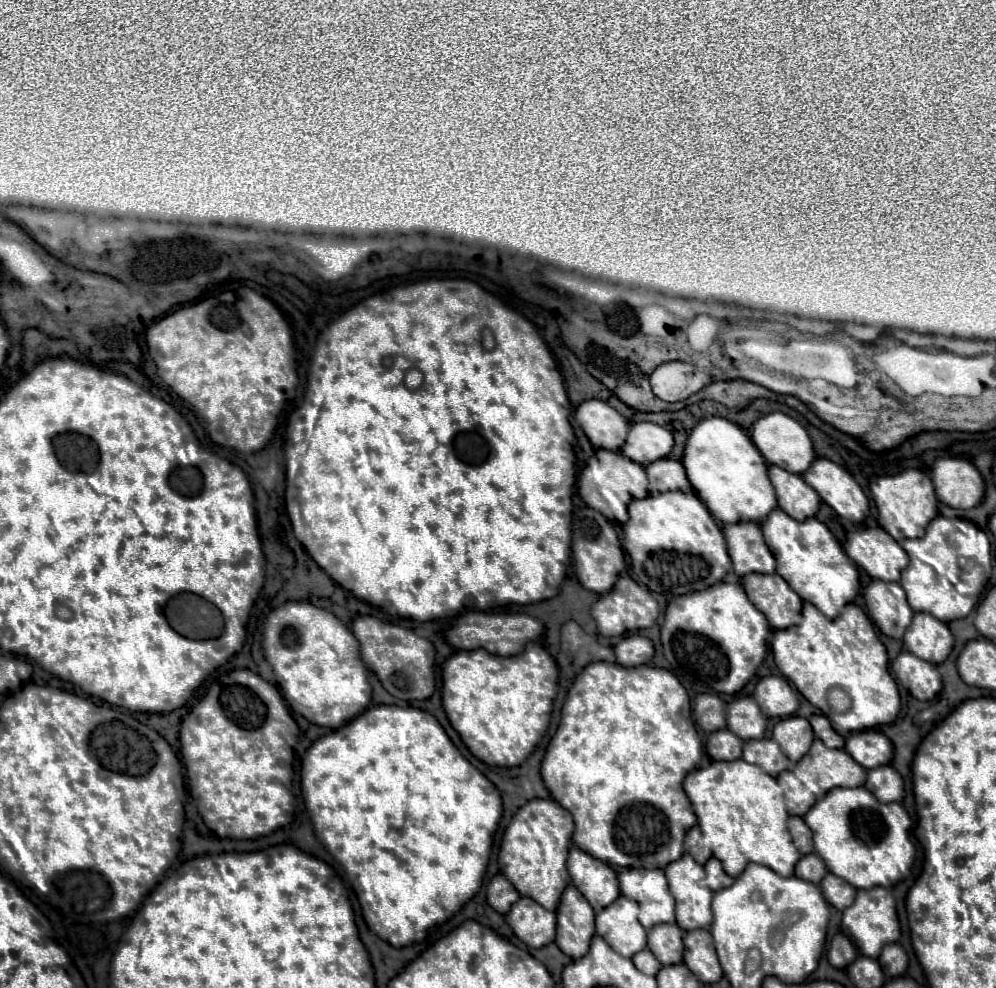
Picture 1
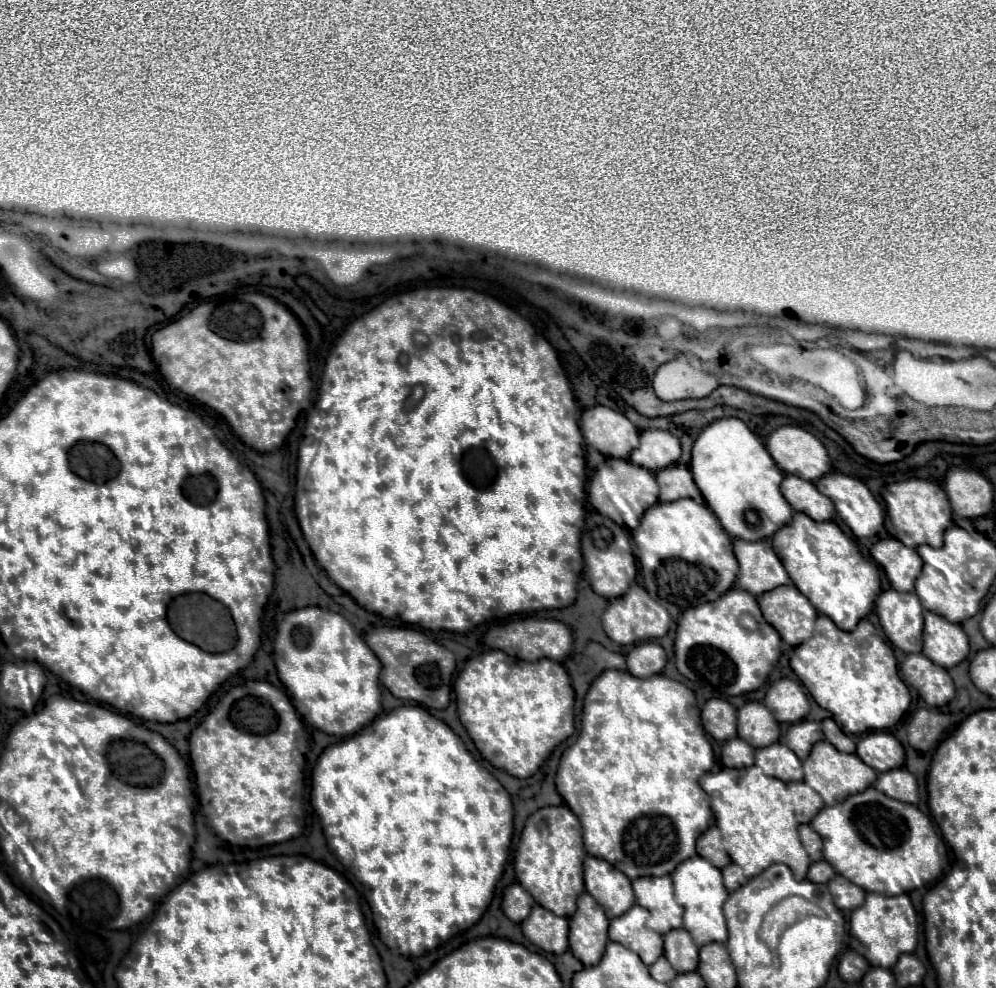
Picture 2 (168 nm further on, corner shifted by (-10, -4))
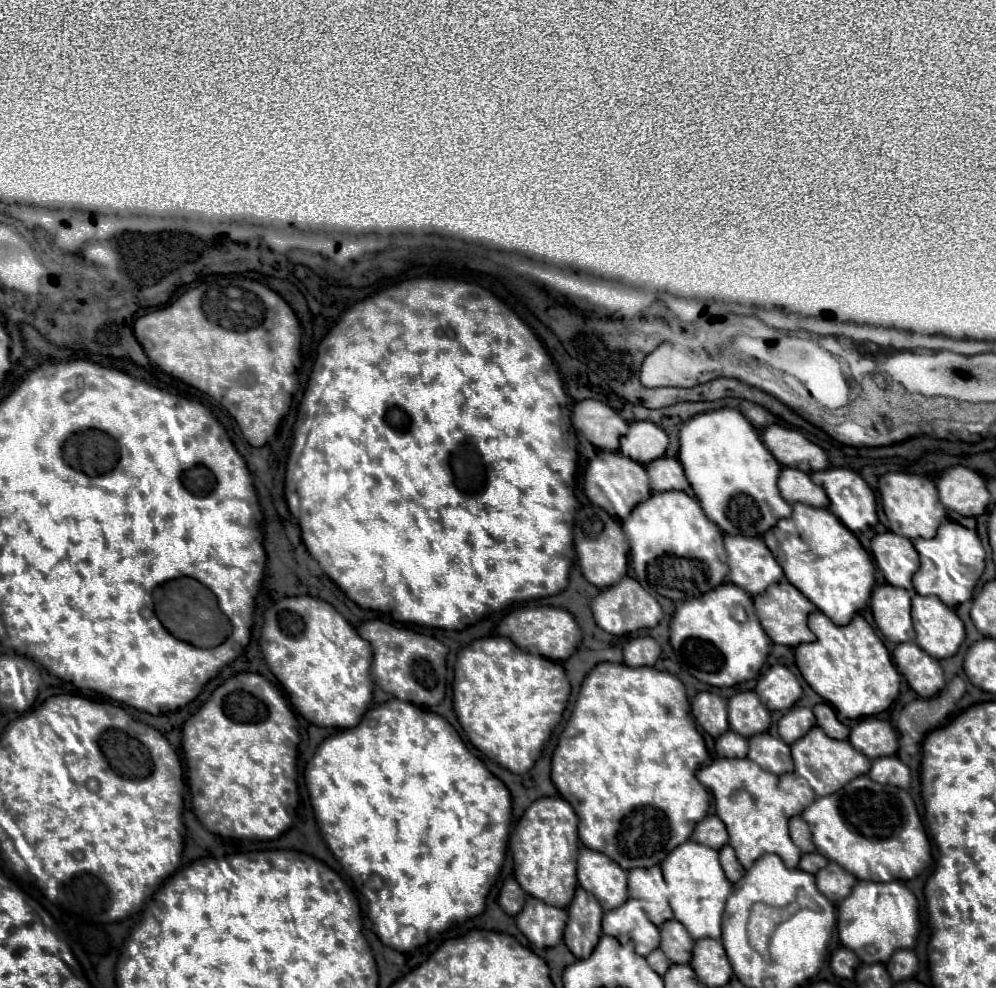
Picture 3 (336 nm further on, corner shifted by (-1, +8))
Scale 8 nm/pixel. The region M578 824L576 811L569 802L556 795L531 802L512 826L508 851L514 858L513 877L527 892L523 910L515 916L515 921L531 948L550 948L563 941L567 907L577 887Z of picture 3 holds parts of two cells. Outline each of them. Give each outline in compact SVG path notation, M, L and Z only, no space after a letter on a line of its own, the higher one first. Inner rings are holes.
M559 795L534 800L513 824L508 843L514 858L513 877L527 895L563 909L571 904L577 887L578 824L576 811Z
M527 895L523 910L515 916L517 928L526 936L531 948L550 948L563 941L567 909L549 906Z

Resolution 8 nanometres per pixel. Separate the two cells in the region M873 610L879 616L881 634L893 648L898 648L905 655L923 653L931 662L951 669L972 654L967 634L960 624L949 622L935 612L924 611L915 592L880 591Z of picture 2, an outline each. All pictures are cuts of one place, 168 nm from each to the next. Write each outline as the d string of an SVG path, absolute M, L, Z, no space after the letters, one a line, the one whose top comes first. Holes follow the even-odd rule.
M880 591L874 602L881 634L905 655L920 654L923 648L924 609L915 592Z
M924 611L922 653L931 662L937 663L946 669L960 665L960 663L963 663L972 654L969 643L967 634L963 631L960 624L949 622L944 616L935 612Z

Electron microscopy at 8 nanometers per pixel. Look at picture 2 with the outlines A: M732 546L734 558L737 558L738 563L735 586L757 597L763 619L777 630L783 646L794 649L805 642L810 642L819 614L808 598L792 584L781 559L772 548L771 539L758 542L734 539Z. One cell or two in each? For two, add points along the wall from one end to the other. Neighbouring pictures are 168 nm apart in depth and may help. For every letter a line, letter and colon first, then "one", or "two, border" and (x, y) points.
A: two, border (791, 583), (778, 585), (757, 597)

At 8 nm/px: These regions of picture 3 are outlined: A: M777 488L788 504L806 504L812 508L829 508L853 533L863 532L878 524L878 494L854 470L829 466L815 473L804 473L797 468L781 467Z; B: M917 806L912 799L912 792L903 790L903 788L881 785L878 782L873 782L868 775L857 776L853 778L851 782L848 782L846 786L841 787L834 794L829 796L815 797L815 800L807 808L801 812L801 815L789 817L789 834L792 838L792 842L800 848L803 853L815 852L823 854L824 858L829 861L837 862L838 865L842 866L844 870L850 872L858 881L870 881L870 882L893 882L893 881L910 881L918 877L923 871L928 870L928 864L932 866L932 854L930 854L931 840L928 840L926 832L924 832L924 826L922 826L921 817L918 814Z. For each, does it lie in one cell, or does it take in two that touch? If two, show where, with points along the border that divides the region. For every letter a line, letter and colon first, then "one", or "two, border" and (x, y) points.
A: two, border (809, 475), (828, 498), (828, 507)
B: two, border (801, 815), (801, 818), (809, 828), (811, 840), (816, 850)

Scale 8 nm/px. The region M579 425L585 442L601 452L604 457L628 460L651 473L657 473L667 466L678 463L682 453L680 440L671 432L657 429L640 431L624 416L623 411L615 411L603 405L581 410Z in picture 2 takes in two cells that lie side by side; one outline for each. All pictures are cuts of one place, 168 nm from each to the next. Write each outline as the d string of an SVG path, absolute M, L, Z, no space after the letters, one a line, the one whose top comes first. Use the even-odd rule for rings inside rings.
M592 406L581 410L579 425L585 442L604 457L628 460L640 443L640 430L621 410Z
M650 429L640 431L640 443L631 452L628 461L641 466L641 469L657 473L678 463L681 453L680 440L671 432Z

